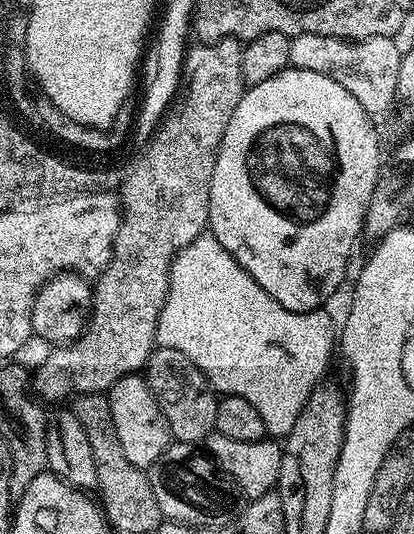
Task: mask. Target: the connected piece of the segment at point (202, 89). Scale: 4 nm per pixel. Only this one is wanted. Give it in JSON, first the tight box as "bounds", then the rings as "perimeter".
{"bounds":[30,38,244,403],"perimeter":[[[223,38],[217,42],[201,42],[197,41],[189,45],[184,52],[184,65],[180,72],[180,82],[176,89],[175,97],[168,106],[166,113],[160,119],[155,127],[154,133],[151,135],[152,143],[148,146],[148,151],[144,154],[144,159],[137,164],[132,170],[132,175],[128,174],[125,177],[125,186],[118,192],[122,199],[123,214],[120,219],[120,227],[116,233],[114,240],[114,248],[112,249],[112,263],[95,279],[92,286],[92,313],[88,320],[88,325],[84,327],[83,334],[74,342],[60,344],[55,347],[56,350],[37,370],[31,375],[30,381],[32,389],[45,403],[60,402],[71,400],[77,394],[103,394],[112,387],[118,384],[118,380],[122,380],[131,374],[140,374],[148,365],[148,357],[152,355],[153,350],[157,349],[158,343],[156,340],[156,329],[158,328],[158,316],[162,316],[162,308],[166,304],[166,296],[170,288],[170,272],[172,271],[172,262],[176,259],[176,255],[180,253],[182,248],[186,248],[193,242],[199,234],[205,233],[208,230],[208,217],[210,216],[210,180],[214,176],[214,160],[218,148],[222,144],[222,136],[226,136],[226,124],[230,124],[230,116],[234,116],[234,108],[238,108],[238,100],[242,100],[244,91],[244,77],[242,76],[242,64],[244,63],[244,46],[238,38]]]}

